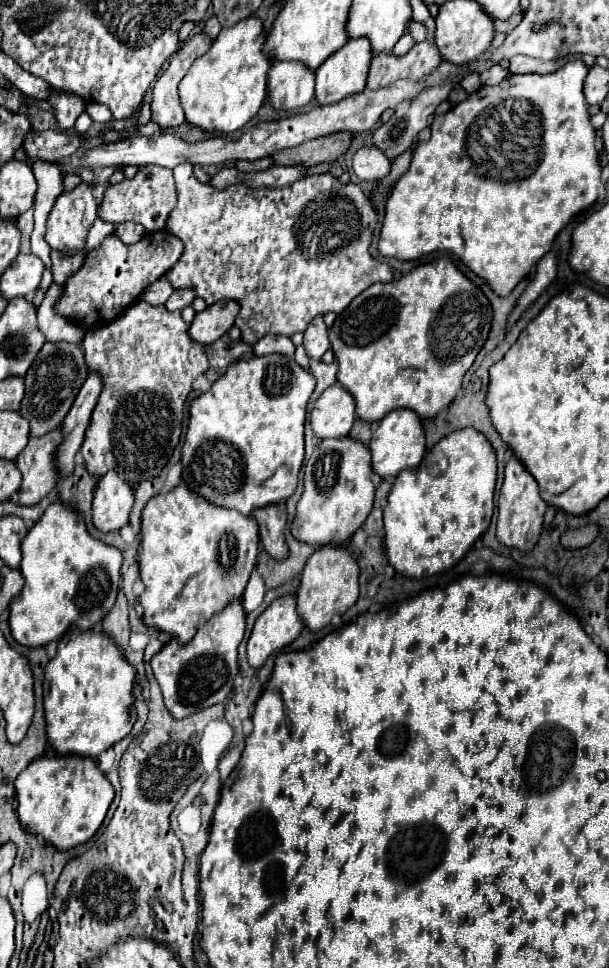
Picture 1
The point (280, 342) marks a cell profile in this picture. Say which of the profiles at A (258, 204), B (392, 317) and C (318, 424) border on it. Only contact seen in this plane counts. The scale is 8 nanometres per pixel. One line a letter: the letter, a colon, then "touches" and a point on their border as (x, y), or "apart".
A: touches (269, 334)
B: apart
C: apart

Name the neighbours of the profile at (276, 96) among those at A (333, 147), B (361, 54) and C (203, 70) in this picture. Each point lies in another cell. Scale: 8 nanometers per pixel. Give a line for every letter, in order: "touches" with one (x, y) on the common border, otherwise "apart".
A: apart
B: touches (314, 85)
C: touches (266, 81)

